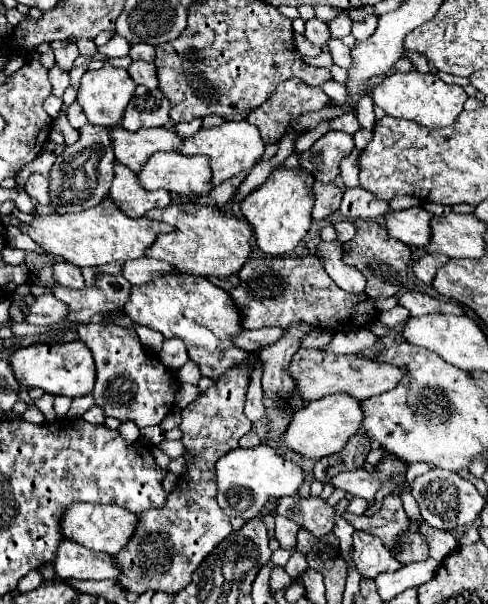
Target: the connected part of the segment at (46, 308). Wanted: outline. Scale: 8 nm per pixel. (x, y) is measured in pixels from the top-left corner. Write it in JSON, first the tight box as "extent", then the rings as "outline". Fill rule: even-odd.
{"extent":[24,293,68,325],"outline":[[[44,293],[34,299],[34,305],[28,309],[28,315],[24,317],[24,323],[50,325],[66,315],[68,315],[68,307],[62,301],[58,301],[54,295]]]}

